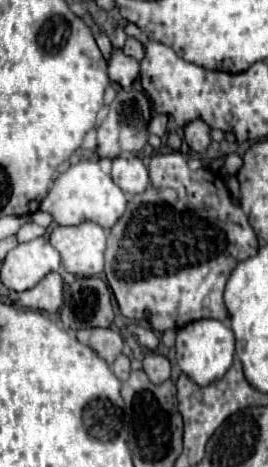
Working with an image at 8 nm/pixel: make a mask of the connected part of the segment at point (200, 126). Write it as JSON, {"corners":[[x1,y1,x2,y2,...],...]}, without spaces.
{"corners":[[193,120,193,122,185,124,183,132,185,132,185,140,193,152,203,154,207,150,207,146,211,142,211,128,203,120]]}

